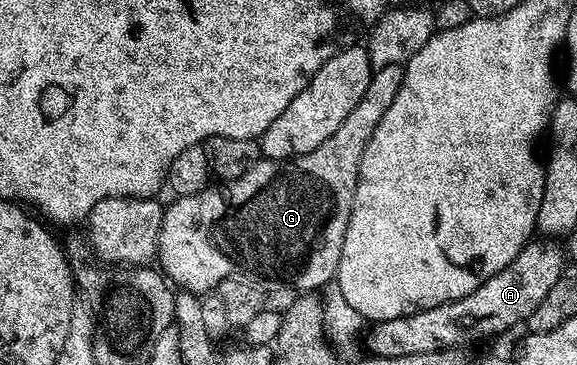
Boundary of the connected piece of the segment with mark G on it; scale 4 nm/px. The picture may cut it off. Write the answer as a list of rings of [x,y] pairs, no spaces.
[[[389,64],[373,71],[368,80],[368,92],[364,92],[360,104],[348,112],[344,124],[340,124],[320,148],[312,148],[312,152],[289,158],[286,162],[262,158],[236,180],[221,185],[211,184],[192,196],[175,197],[174,203],[162,211],[156,255],[161,273],[175,287],[199,296],[206,296],[209,290],[210,293],[217,291],[226,278],[245,278],[255,284],[271,282],[274,286],[295,286],[298,292],[318,292],[333,283],[354,203],[360,156],[364,156],[364,148],[368,140],[372,140],[376,124],[384,120],[384,112],[392,108],[400,84],[404,84],[401,65]]]

